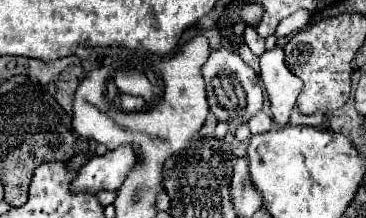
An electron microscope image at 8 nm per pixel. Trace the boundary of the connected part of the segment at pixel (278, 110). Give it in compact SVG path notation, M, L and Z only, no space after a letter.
M275 46L273 50L265 50L261 56L261 80L265 84L273 120L277 124L287 124L291 110L295 106L297 94L301 90L301 80L289 72L285 66L283 48Z

